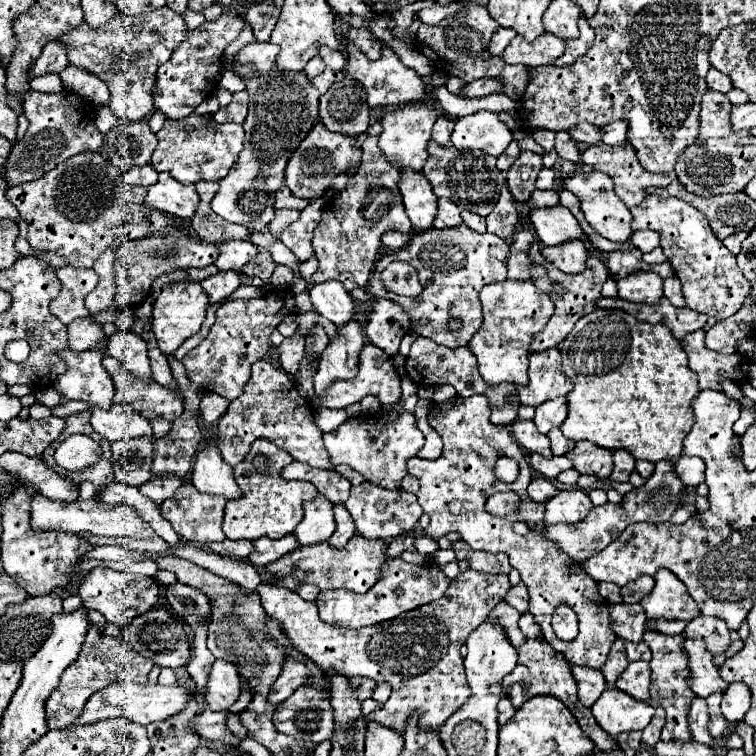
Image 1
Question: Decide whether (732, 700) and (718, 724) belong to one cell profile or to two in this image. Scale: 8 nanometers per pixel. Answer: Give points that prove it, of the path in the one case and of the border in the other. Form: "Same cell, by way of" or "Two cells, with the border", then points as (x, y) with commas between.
Two cells, with the border (723, 693), (723, 699), (720, 705), (721, 712), (723, 713), (724, 719), (727, 720), (727, 722), (730, 722), (731, 726)

